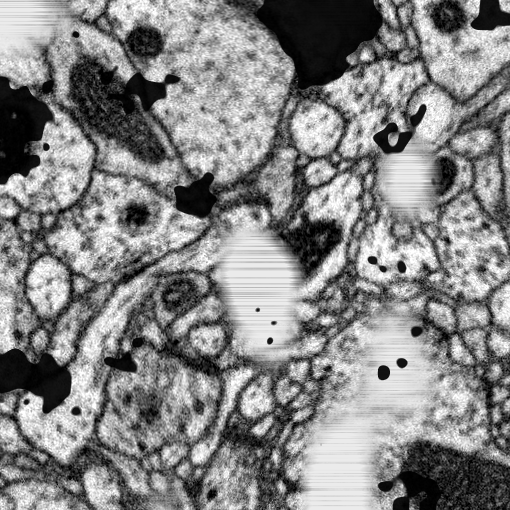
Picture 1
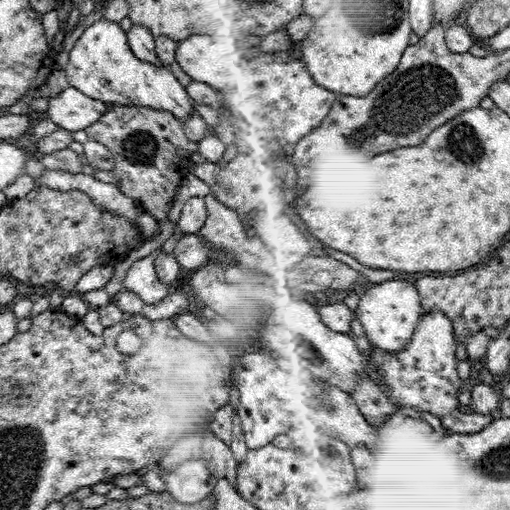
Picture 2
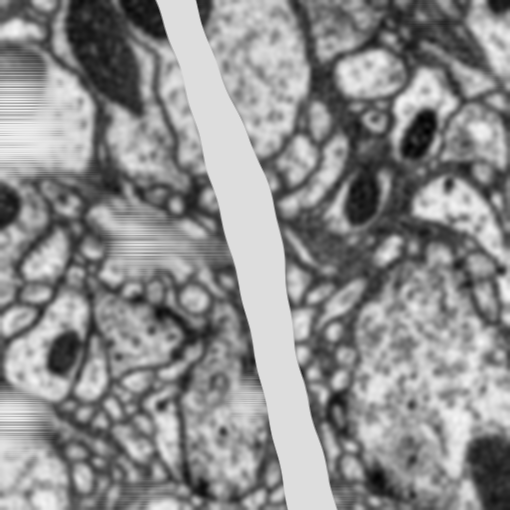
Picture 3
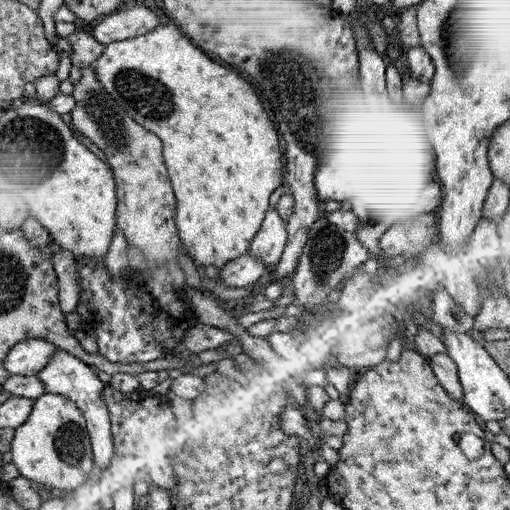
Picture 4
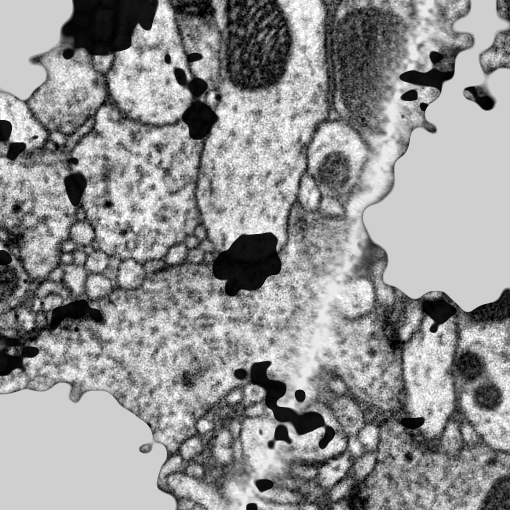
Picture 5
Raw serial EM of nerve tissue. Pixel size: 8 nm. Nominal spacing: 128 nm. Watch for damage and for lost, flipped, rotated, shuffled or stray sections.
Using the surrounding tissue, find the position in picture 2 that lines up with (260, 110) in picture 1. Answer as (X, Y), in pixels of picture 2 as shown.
(407, 245)

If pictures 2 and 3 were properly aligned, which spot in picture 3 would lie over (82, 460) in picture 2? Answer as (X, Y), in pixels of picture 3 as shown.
(487, 390)

